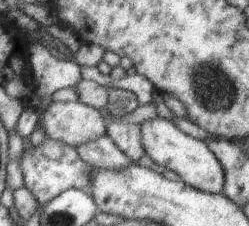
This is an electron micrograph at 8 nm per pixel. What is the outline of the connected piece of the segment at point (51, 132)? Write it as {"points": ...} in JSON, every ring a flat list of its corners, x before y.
{"points":[[80,100,53,101,42,118,46,137,74,148,107,136,108,122,105,113]]}

